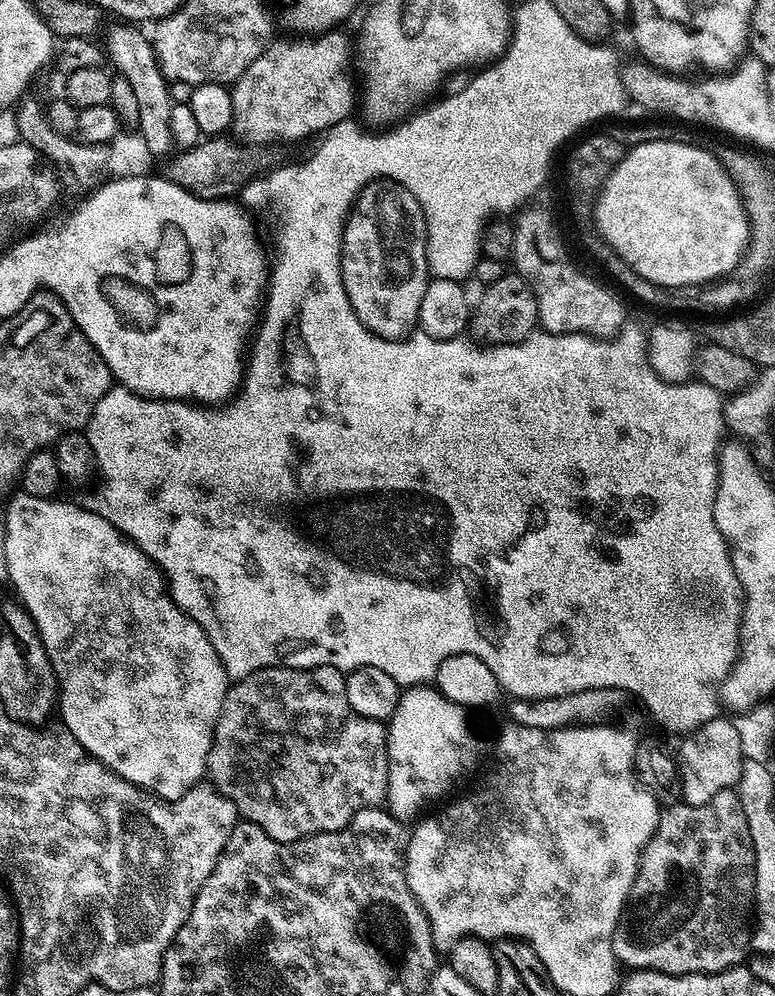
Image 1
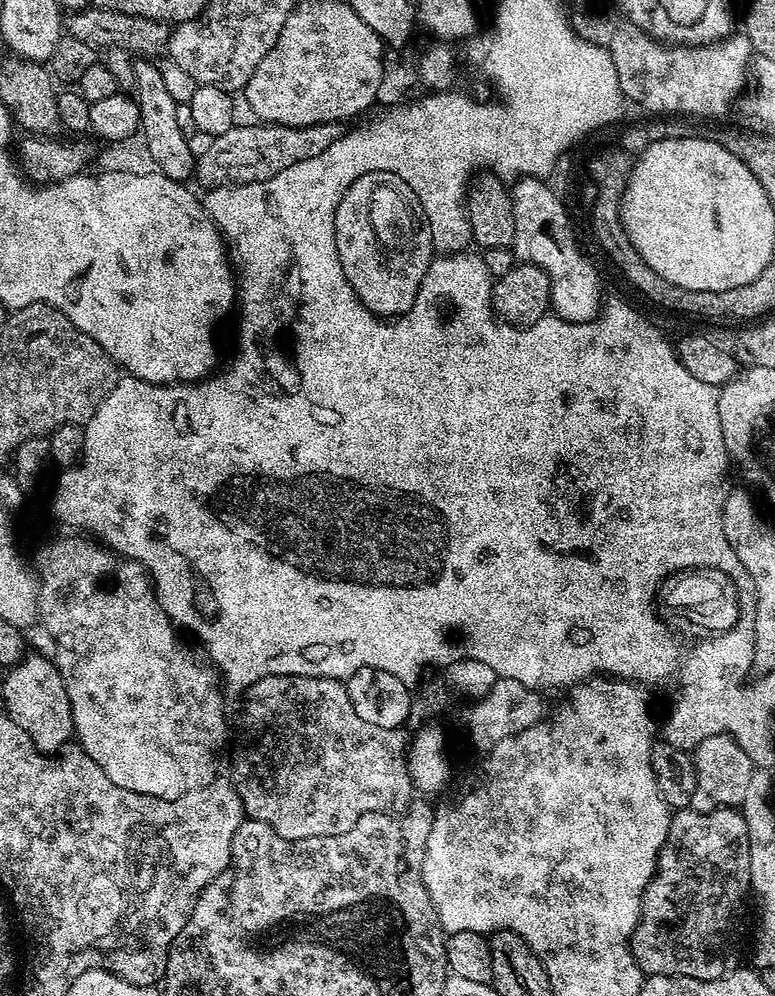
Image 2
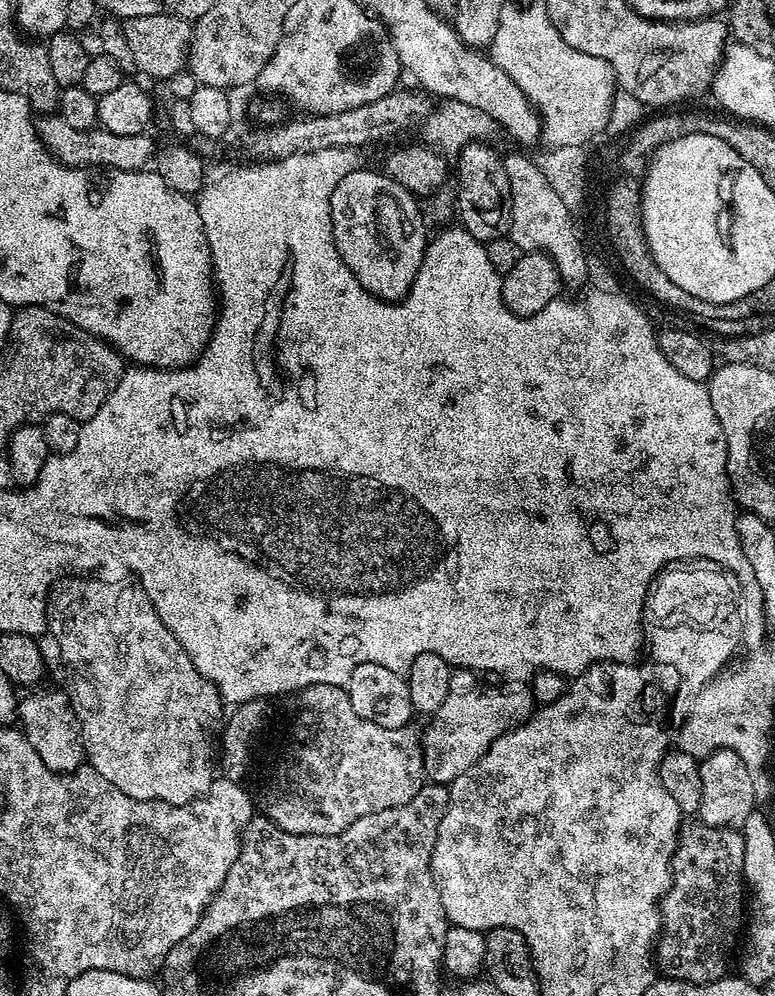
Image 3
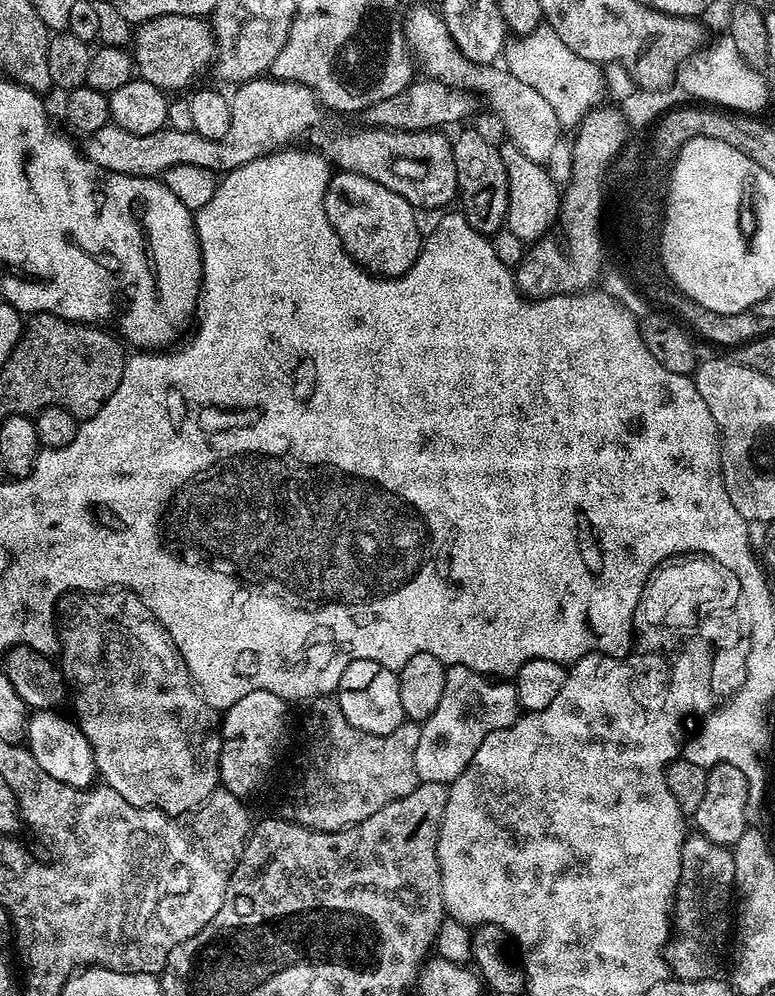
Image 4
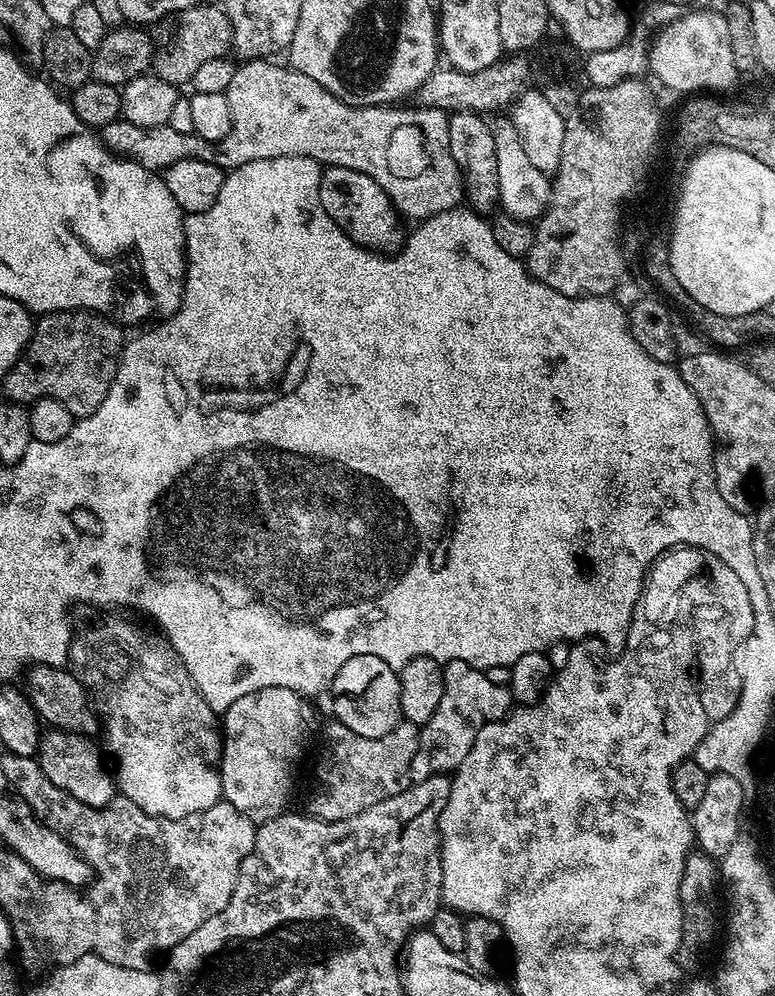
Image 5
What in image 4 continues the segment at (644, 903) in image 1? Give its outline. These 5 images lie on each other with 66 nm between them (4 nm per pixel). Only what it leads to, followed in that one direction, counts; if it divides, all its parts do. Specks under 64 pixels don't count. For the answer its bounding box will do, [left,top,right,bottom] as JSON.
[664,834,734,980]

